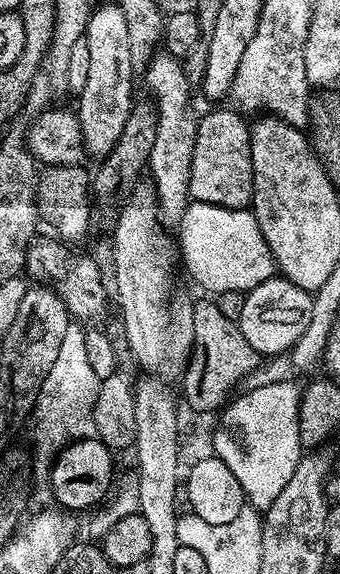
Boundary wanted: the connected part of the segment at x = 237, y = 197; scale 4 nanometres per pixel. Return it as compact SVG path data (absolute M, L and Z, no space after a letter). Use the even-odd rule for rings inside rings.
M233 107L215 108L218 108L215 112L198 120L190 162L189 199L208 202L212 206L249 209L254 199L250 124L247 117Z

